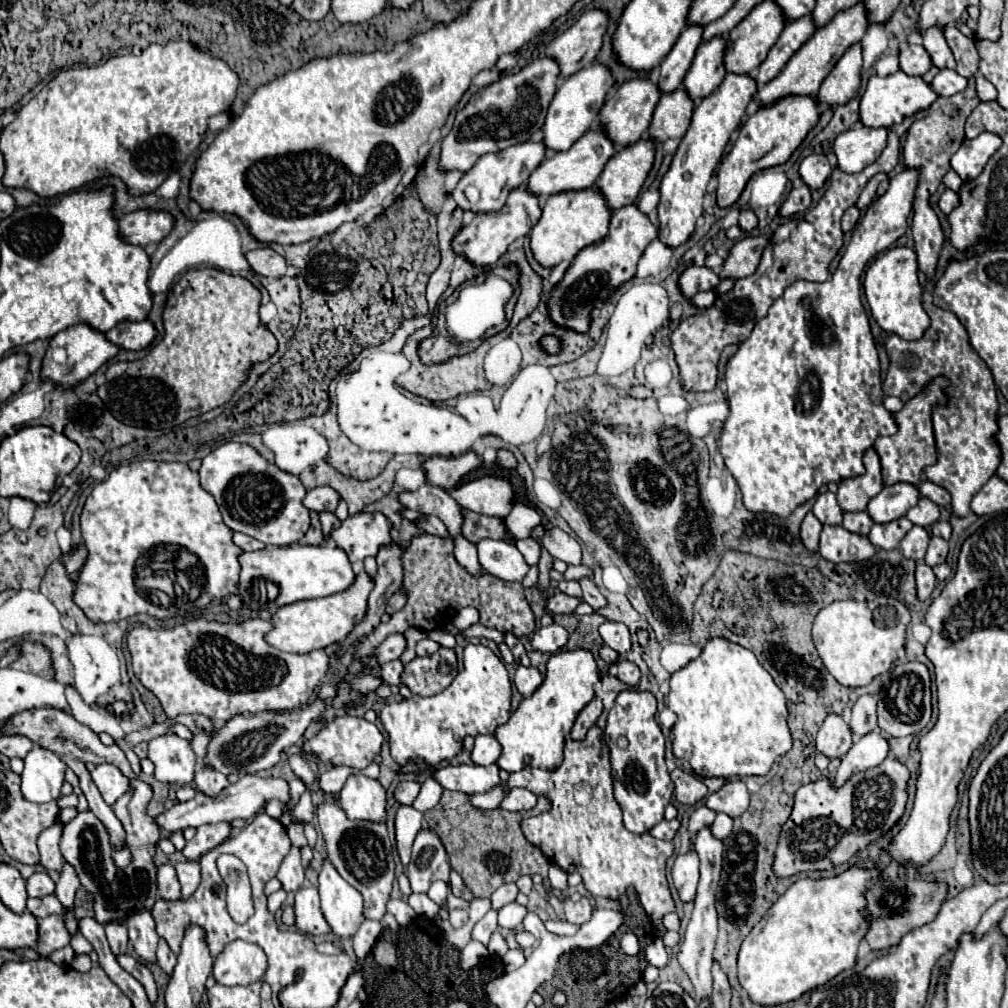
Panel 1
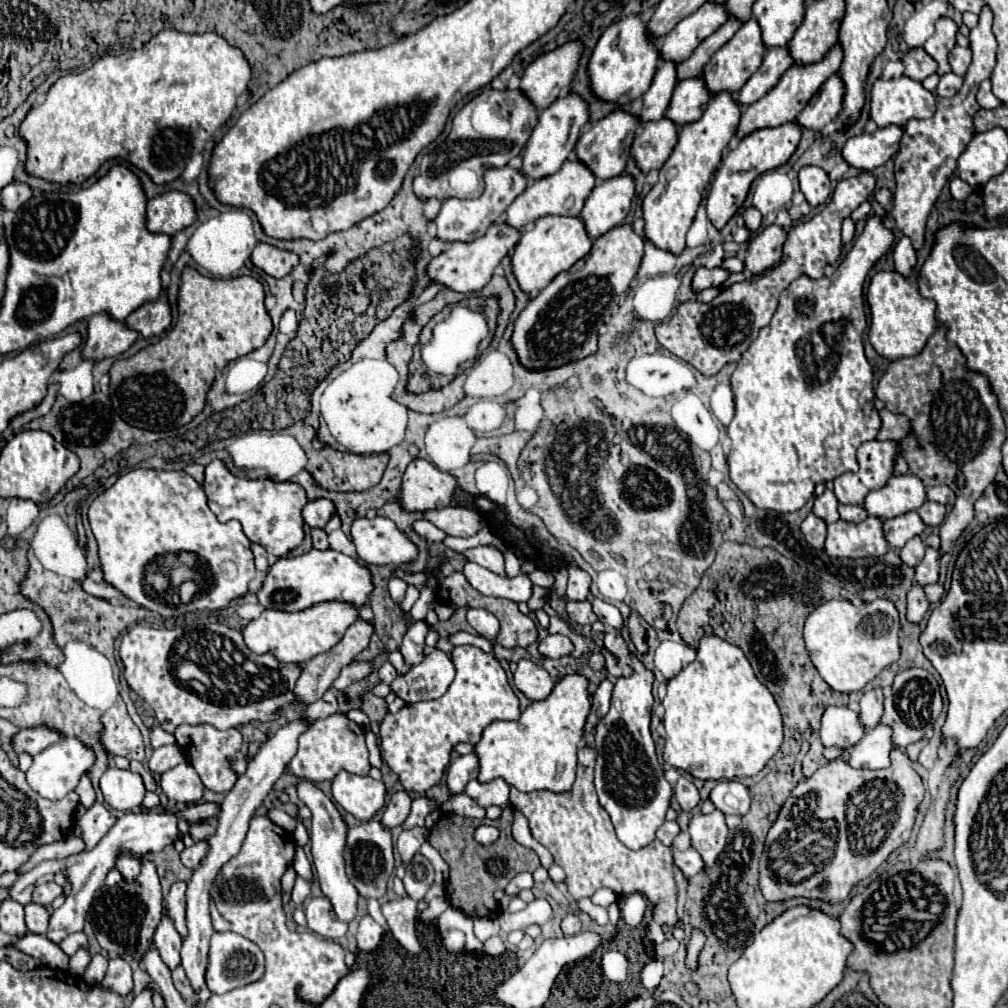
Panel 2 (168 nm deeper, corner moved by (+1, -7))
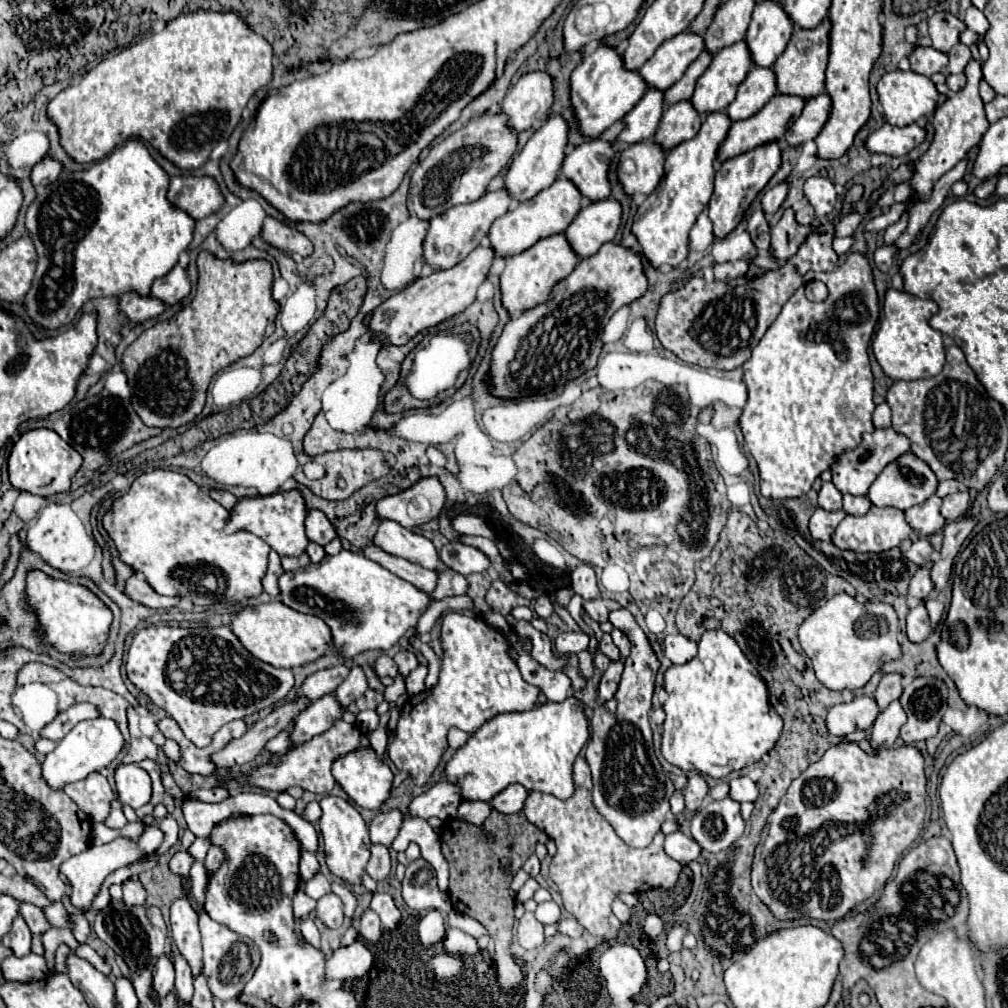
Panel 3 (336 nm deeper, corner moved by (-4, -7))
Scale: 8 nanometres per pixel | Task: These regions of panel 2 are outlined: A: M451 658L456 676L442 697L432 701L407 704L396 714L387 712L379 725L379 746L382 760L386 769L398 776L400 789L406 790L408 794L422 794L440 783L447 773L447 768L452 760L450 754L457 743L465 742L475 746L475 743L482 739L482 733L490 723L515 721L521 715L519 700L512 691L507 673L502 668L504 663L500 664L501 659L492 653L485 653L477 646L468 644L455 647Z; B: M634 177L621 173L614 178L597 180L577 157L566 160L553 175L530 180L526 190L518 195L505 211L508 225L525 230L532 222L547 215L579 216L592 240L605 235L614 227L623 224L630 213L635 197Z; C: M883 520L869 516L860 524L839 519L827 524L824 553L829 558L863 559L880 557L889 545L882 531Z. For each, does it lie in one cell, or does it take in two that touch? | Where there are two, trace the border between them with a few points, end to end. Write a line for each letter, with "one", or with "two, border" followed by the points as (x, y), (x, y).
A: one
B: two, border (597, 180), (585, 198), (583, 207), (578, 213), (579, 215)
C: one

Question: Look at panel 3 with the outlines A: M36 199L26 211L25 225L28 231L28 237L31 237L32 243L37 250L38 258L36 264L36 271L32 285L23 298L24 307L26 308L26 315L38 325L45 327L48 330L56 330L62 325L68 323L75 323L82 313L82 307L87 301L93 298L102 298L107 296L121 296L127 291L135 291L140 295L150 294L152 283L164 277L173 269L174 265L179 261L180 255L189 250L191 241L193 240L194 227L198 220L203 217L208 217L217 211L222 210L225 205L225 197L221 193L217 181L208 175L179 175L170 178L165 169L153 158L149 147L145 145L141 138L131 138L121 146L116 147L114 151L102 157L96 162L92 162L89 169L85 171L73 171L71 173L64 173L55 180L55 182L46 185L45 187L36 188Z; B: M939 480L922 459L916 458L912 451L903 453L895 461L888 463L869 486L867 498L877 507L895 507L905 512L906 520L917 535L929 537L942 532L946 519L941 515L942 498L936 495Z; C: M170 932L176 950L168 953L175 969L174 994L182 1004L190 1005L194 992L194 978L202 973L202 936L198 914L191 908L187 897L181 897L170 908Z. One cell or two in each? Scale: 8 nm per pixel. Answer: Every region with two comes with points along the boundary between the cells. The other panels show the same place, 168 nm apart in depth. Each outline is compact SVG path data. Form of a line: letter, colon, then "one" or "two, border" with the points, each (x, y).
A: two, border (170, 178), (167, 196), (196, 221)
B: two, border (935, 494), (931, 494), (923, 502), (914, 504), (905, 511)
C: two, border (176, 950), (186, 961), (194, 977)

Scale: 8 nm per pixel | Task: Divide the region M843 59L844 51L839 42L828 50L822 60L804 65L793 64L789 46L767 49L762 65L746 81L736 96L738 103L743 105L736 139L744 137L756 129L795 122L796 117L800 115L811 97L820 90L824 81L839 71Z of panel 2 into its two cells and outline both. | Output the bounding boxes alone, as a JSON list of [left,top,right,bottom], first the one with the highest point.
[[736,42,844,139],[736,46,793,106]]

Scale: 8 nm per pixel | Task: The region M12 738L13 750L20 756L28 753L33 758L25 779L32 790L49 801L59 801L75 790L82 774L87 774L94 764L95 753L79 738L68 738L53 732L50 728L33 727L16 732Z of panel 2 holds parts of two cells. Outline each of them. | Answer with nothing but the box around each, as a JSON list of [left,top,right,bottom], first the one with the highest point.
[[11,725,61,758],[25,736,95,801]]

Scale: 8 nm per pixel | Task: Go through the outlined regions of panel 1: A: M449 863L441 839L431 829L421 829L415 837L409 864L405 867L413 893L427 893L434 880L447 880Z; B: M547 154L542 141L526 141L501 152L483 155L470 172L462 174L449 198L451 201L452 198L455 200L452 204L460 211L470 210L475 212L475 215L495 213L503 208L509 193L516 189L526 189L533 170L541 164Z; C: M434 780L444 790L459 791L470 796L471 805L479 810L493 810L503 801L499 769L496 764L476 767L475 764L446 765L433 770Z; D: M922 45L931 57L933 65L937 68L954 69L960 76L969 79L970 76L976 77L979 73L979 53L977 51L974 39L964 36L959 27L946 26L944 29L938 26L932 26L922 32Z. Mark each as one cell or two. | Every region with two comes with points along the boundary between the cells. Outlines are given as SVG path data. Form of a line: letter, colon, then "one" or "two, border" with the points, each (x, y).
A: one
B: one
C: two, border (499, 785), (484, 793), (474, 793), (470, 797)
D: two, border (944, 29), (943, 34), (953, 56), (955, 68)

